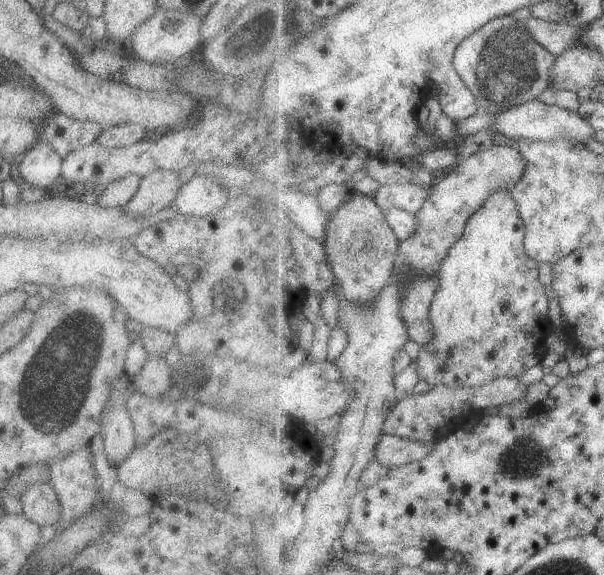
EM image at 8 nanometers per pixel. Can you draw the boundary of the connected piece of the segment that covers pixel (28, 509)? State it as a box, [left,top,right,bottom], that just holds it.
[19,482,61,527]

